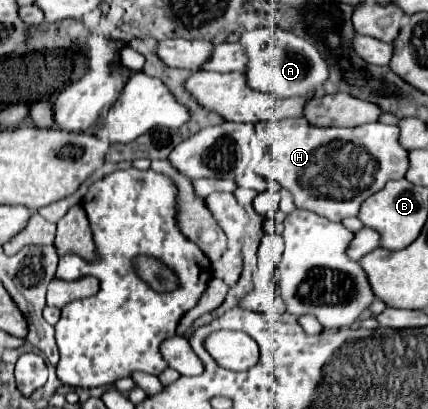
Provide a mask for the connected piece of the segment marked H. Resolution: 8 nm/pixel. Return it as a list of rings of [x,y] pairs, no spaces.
[[[285,118],[269,124],[255,124],[255,134],[265,146],[265,156],[259,166],[259,176],[277,182],[289,190],[297,208],[317,212],[333,222],[341,222],[347,216],[357,216],[359,206],[365,198],[379,192],[387,180],[399,180],[407,172],[407,150],[399,146],[399,128],[387,124],[365,124],[357,128],[315,128],[305,118]]]

